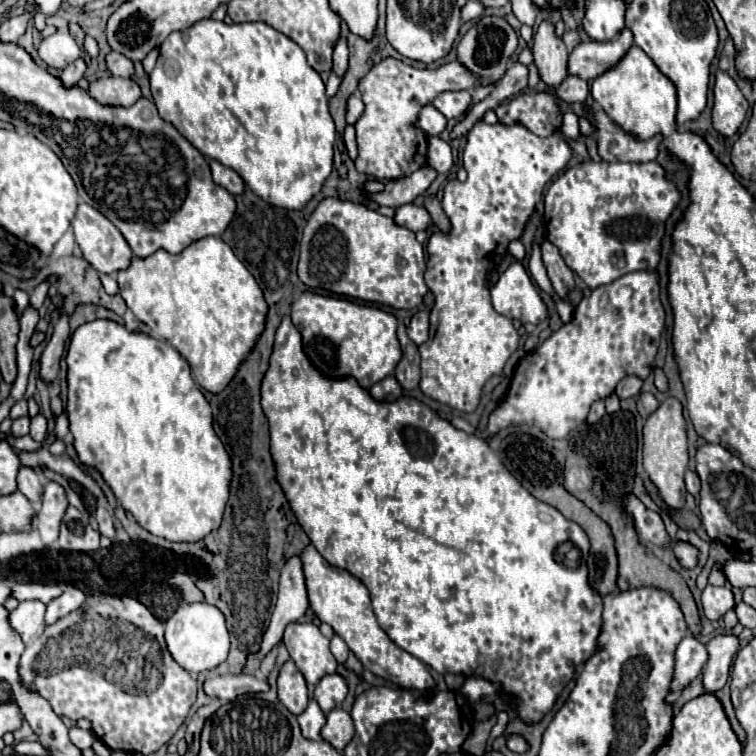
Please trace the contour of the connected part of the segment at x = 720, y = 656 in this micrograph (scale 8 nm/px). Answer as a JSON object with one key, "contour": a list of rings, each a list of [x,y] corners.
{"contour":[[[717,635],[707,643],[709,659],[703,667],[703,687],[707,693],[719,691],[727,683],[735,651],[739,651],[739,639],[733,635]]]}

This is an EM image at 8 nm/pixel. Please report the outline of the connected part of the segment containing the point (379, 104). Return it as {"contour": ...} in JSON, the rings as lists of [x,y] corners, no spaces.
{"contour":[[[393,57],[383,59],[359,81],[359,93],[365,103],[365,113],[355,123],[359,145],[359,155],[355,159],[357,171],[379,181],[401,179],[417,171],[427,163],[427,139],[415,127],[421,107],[433,101],[431,105],[439,109],[447,119],[457,119],[471,105],[469,91],[459,89],[471,89],[477,81],[479,79],[459,61],[451,61],[431,71],[415,69]]]}

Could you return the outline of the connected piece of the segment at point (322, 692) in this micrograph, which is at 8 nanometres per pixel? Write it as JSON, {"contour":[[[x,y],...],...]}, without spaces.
{"contour":[[[333,673],[333,675],[325,675],[317,683],[317,687],[315,687],[315,701],[319,703],[323,713],[329,713],[331,709],[335,709],[337,705],[343,703],[347,693],[349,693],[347,679],[343,675],[339,675],[339,673]]]}

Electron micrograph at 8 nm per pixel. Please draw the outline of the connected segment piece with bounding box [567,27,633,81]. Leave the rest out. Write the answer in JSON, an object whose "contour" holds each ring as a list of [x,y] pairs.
{"contour":[[[625,27],[615,41],[579,43],[569,55],[567,69],[569,73],[579,75],[585,81],[593,81],[607,69],[615,67],[631,47],[633,47],[633,33]]]}

